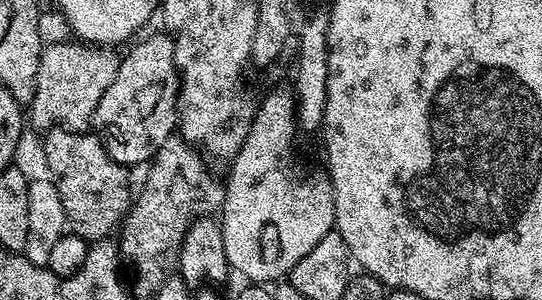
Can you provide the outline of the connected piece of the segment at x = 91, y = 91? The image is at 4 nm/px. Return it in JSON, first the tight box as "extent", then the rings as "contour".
{"extent":[27,39,119,131],"contour":[[[77,39],[46,44],[41,50],[39,75],[35,83],[35,99],[27,106],[27,121],[34,130],[55,128],[81,131],[92,122],[93,112],[103,99],[103,91],[115,79],[119,60],[112,48],[82,43]]]}

